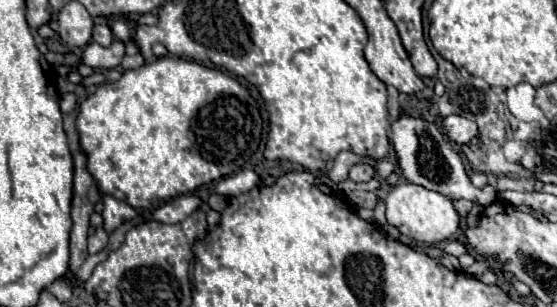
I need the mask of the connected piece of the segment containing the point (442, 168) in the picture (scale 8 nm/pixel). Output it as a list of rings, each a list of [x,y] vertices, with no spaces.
[[[400,114],[396,118],[396,122],[392,124],[392,144],[394,144],[394,152],[396,152],[396,166],[408,182],[424,186],[434,192],[440,192],[440,194],[448,196],[450,200],[466,198],[480,206],[488,206],[496,200],[498,192],[492,184],[478,188],[470,182],[466,168],[462,164],[462,158],[452,150],[450,142],[442,136],[442,132],[438,130],[438,126],[434,122],[428,122],[420,116]]]

